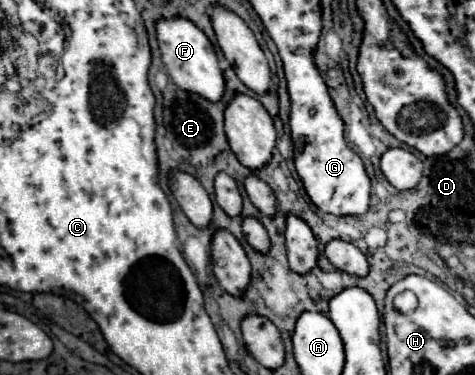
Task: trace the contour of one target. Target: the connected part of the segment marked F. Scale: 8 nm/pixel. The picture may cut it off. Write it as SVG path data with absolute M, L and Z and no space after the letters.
M186 18L160 20L156 24L156 36L162 52L162 62L168 68L174 84L186 92L200 94L210 102L218 102L224 94L224 76L218 66L218 56L206 34Z

